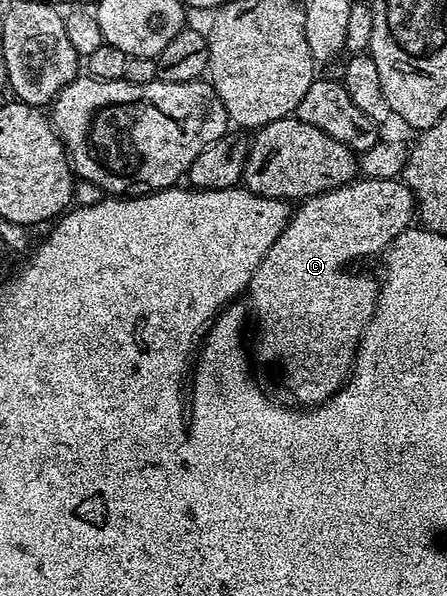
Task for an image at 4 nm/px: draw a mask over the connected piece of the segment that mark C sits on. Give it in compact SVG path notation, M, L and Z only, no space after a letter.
M358 177L356 180L349 182L346 186L340 186L334 190L328 190L322 194L314 194L313 197L304 199L301 206L292 211L289 215L289 223L283 228L279 240L271 244L267 256L259 264L259 268L253 273L253 278L249 281L247 298L253 301L253 310L257 313L257 330L263 337L269 338L269 346L277 350L277 362L281 365L281 374L285 377L285 390L294 398L292 401L301 408L312 408L321 405L332 394L337 393L346 382L353 368L353 361L357 355L357 346L361 343L361 338L365 335L365 329L370 320L373 319L373 313L377 307L377 296L379 293L379 282L376 277L373 278L356 278L353 274L344 274L341 269L348 262L353 262L356 258L369 258L372 254L380 255L389 249L389 245L399 238L404 230L410 229L411 223L415 218L415 203L413 193L409 191L404 181L393 179L375 179Z

